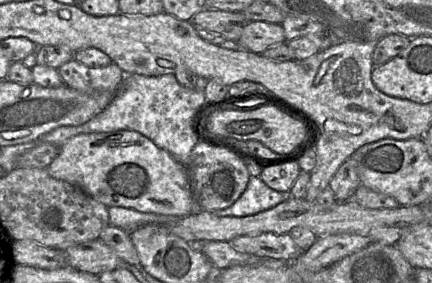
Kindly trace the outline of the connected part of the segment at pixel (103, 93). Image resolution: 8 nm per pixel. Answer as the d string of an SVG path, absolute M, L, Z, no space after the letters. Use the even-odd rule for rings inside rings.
M73 58L57 70L65 85L93 97L100 110L112 102L125 77L114 62L104 67L88 67Z

